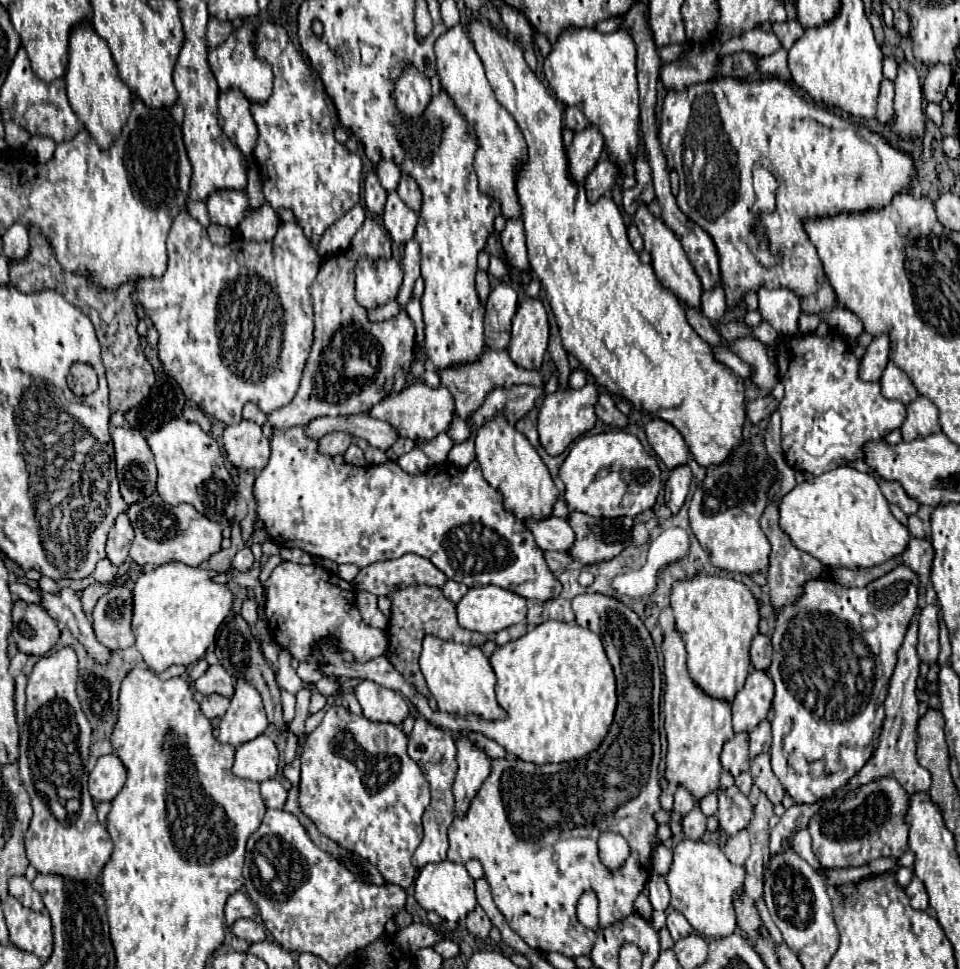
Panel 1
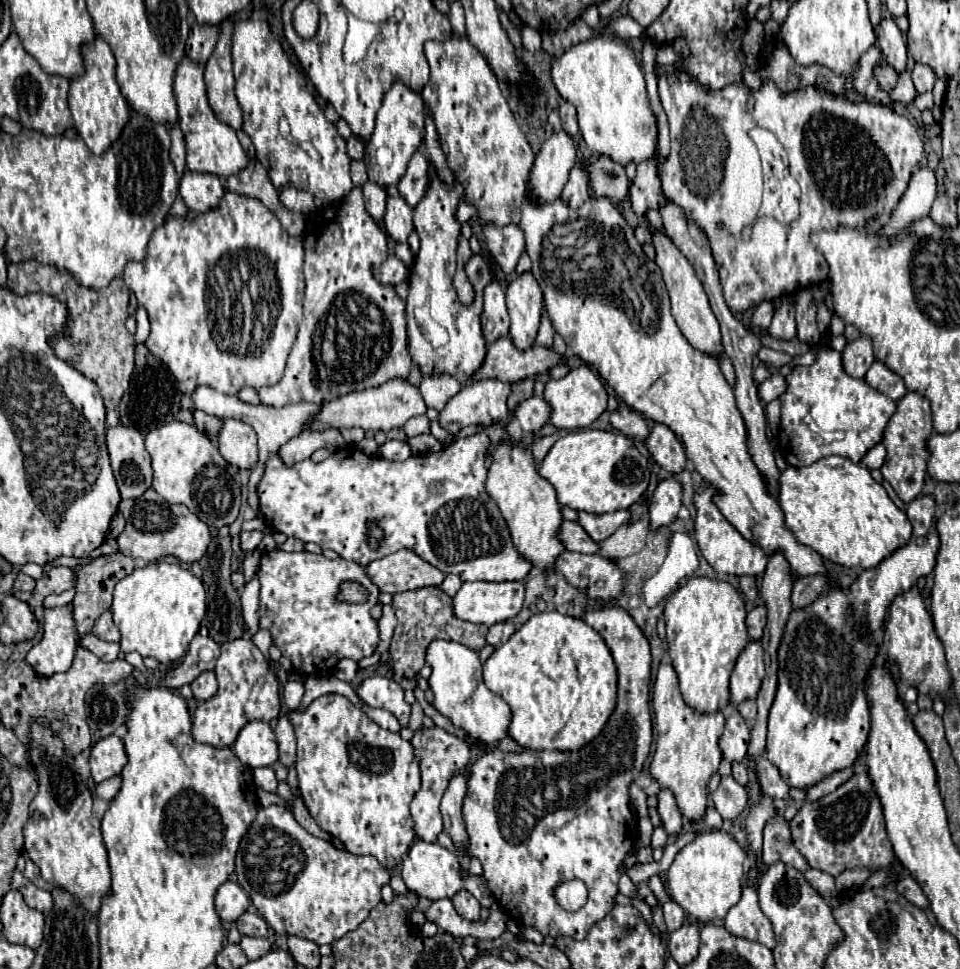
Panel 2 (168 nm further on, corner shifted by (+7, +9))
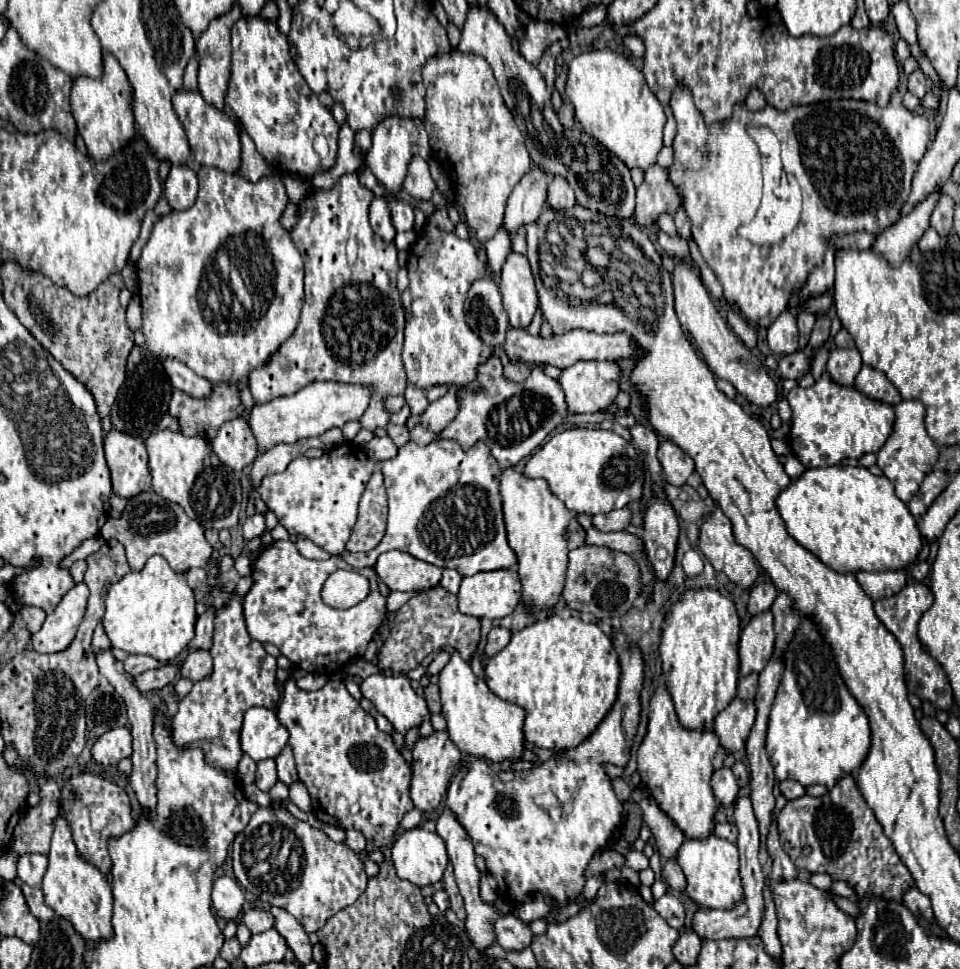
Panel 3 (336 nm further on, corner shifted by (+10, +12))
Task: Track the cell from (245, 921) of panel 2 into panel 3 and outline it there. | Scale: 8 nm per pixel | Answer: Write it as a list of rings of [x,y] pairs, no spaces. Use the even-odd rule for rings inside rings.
[[[248,908],[248,910],[244,910],[244,914],[242,914],[242,924],[246,924],[252,934],[258,934],[258,932],[270,930],[270,928],[274,926],[274,918],[272,918],[272,914],[266,912],[266,910]]]

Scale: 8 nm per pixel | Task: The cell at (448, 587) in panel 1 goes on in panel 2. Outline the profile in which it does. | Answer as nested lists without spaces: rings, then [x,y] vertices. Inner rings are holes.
[[[449,573],[449,575],[445,577],[445,581],[441,583],[441,589],[443,589],[449,597],[455,597],[455,593],[459,591],[459,587],[461,587],[461,579],[459,579],[457,575],[451,575],[451,573]]]

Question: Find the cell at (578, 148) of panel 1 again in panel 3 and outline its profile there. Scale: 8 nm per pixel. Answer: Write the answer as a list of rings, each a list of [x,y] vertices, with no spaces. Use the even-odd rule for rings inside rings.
[[[532,164],[530,172],[522,176],[516,184],[514,192],[508,198],[506,214],[504,214],[504,228],[514,234],[524,224],[536,222],[542,208],[546,206],[546,192],[548,192],[548,176]]]

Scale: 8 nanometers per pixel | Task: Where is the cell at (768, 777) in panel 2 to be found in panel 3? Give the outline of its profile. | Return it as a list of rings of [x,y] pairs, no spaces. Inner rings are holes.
[[[782,780],[782,782],[778,782],[778,788],[786,796],[786,800],[794,800],[794,798],[804,796],[804,786],[798,784],[796,780]]]

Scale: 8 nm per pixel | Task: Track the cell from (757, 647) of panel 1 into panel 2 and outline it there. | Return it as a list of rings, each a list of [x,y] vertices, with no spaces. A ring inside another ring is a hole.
[[[757,605],[749,615],[747,615],[747,629],[751,639],[759,639],[765,629],[765,619],[767,619],[767,609],[765,605]]]

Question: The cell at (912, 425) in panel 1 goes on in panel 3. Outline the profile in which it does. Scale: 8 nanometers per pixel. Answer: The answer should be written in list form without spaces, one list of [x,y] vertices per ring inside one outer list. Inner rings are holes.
[[[902,400],[900,404],[894,406],[894,412],[896,412],[896,420],[894,420],[892,434],[886,440],[886,444],[880,448],[880,452],[876,454],[876,458],[878,458],[876,464],[880,466],[884,476],[894,484],[896,496],[904,504],[908,504],[910,498],[918,492],[918,488],[920,488],[922,480],[926,478],[926,474],[936,464],[938,448],[936,448],[934,440],[928,436],[928,432],[924,428],[926,408],[920,400]]]

